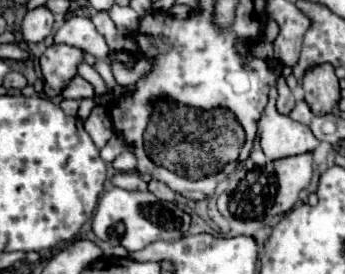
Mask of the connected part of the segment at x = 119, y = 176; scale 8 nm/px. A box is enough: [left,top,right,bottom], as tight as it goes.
[111,172,147,190]

